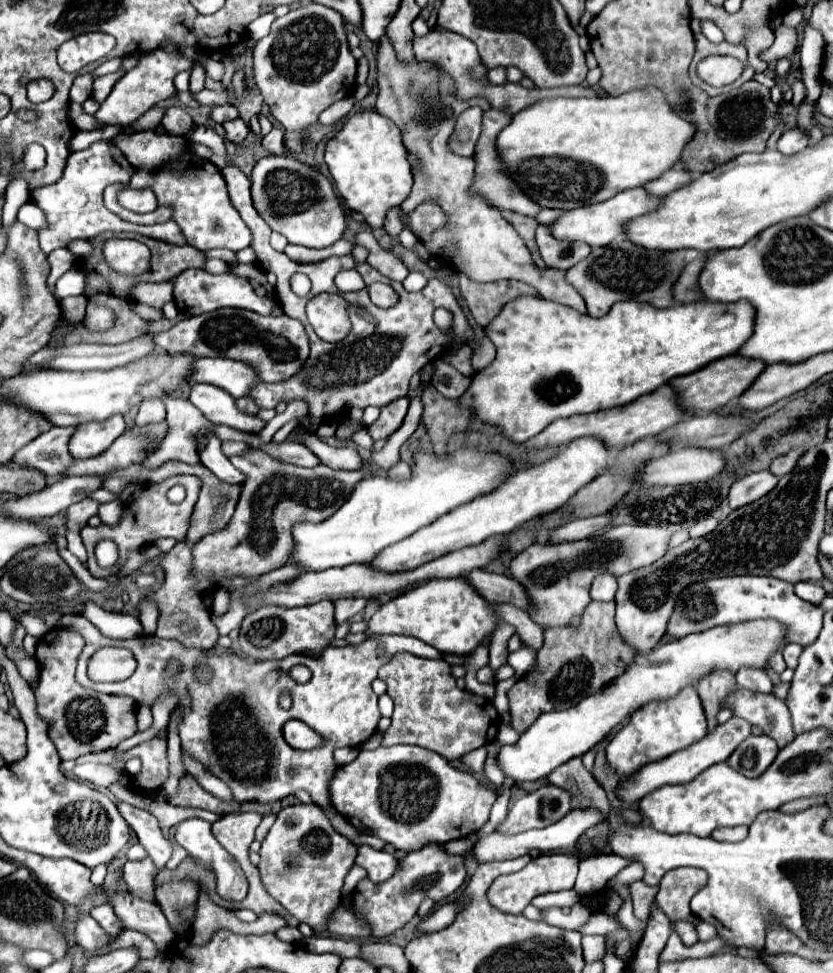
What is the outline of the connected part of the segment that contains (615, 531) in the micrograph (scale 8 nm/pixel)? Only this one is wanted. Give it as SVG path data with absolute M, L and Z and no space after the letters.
M611 526L589 540L559 546L533 544L511 560L511 574L527 588L533 602L533 610L529 614L537 624L543 628L567 626L571 616L583 614L585 606L591 602L589 588L599 572L621 576L647 566L665 554L669 538L671 532L663 526Z

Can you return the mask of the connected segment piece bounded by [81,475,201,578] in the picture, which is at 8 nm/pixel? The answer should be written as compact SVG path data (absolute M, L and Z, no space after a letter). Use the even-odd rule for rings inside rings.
M177 475L173 478L167 478L159 484L151 484L145 488L143 496L139 496L137 500L133 500L131 504L125 504L125 512L123 512L123 518L121 518L121 524L113 528L111 532L111 526L107 524L101 524L97 528L91 528L91 526L83 526L81 528L81 538L83 538L83 544L87 548L87 554L89 554L89 560L87 560L87 568L89 572L95 576L95 578L107 578L107 576L113 576L119 572L119 568L125 564L127 560L127 554L131 550L137 550L141 546L149 546L153 540L157 538L175 538L177 542L183 542L185 536L187 536L187 530L189 530L189 518L193 514L193 508L195 508L195 502L199 498L199 488L201 488L201 482L199 479L192 475ZM175 484L181 484L185 486L187 490L187 498L179 504L171 504L167 500L167 490ZM99 540L113 540L117 544L117 550L119 550L119 560L113 568L99 568L97 564L97 558L95 558L95 546Z

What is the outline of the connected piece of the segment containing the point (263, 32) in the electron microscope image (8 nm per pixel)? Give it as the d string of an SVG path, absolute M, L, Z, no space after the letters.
M273 12L259 16L257 20L251 22L251 26L249 26L249 36L251 36L253 40L261 40L261 38L265 38L265 36L269 34L269 28L271 28L273 20L275 20L275 14L273 14Z

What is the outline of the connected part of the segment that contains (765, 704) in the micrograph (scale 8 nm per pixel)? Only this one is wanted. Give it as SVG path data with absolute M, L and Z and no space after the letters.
M739 690L723 706L733 706L735 716L741 716L749 720L751 726L761 728L761 732L771 736L779 744L779 748L795 740L789 708L785 706L783 700L775 696L763 696L757 692Z

